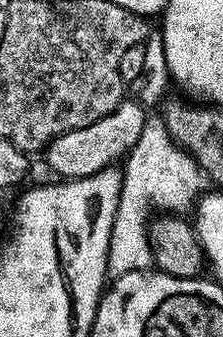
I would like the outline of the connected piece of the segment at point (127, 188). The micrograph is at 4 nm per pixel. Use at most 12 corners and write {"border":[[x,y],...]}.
{"border":[[148,116],[111,223],[112,274],[140,268],[150,209],[183,215],[205,174]]}

